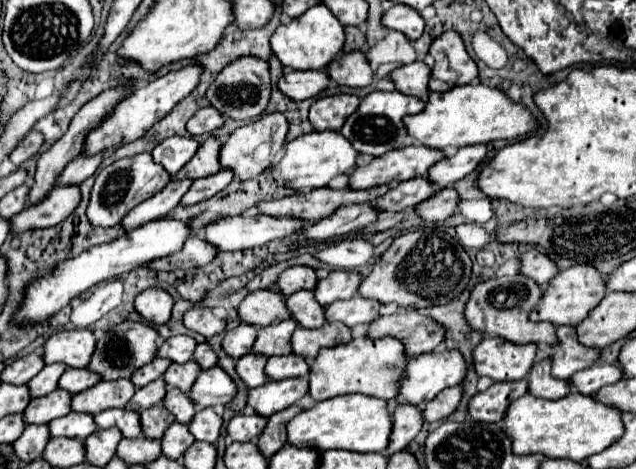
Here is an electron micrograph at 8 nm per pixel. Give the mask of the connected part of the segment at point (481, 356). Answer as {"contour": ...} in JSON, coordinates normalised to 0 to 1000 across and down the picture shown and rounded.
{"contour":[[[767,719],[742,744],[745,791],[755,804],[777,812],[814,812],[824,808],[840,774],[843,736],[808,736],[786,719]]]}

